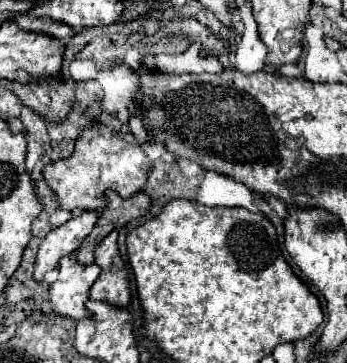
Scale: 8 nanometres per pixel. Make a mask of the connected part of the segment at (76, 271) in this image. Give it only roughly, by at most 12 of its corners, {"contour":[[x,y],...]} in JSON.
{"contour":[[60,259],[60,277],[50,285],[56,315],[74,321],[84,307],[98,265]]}

